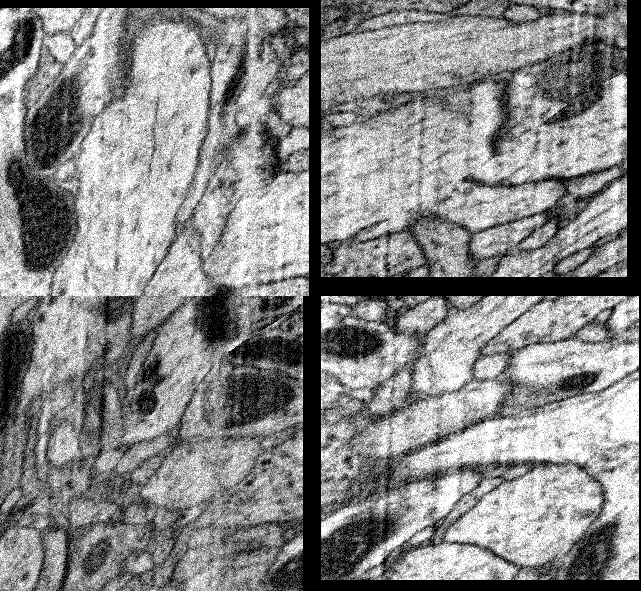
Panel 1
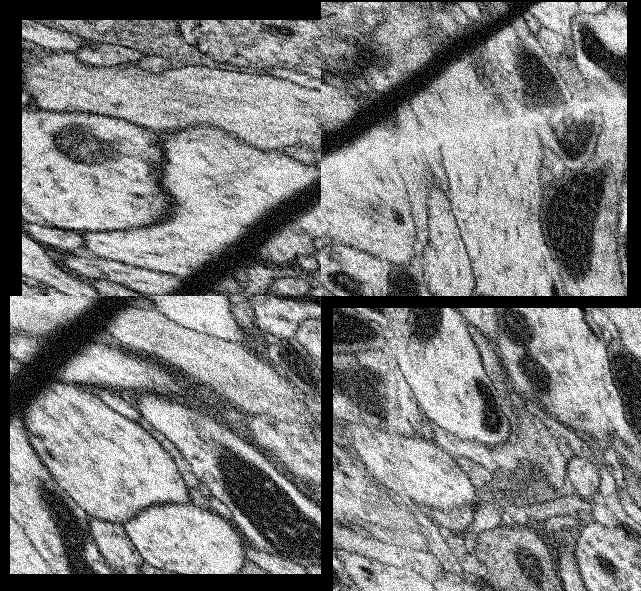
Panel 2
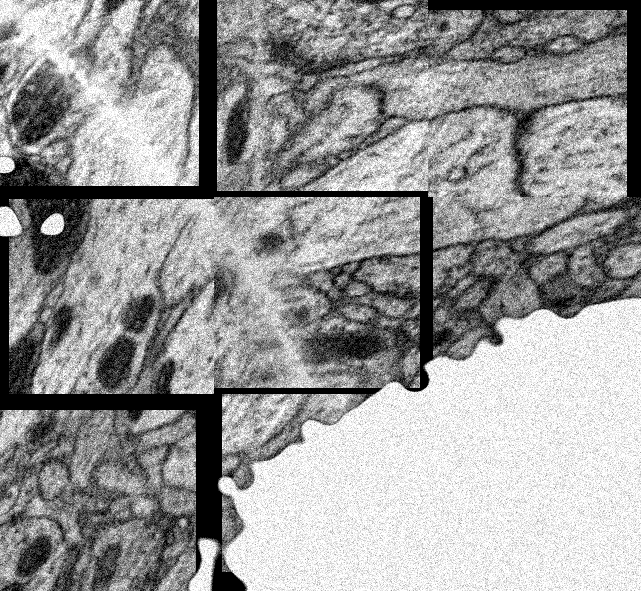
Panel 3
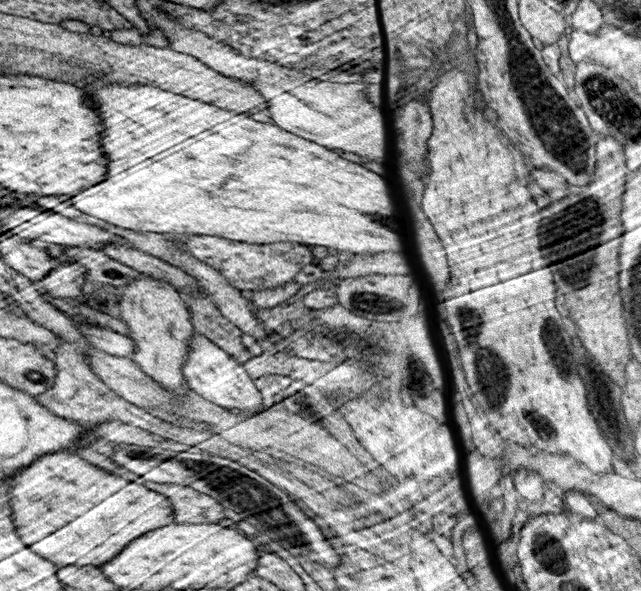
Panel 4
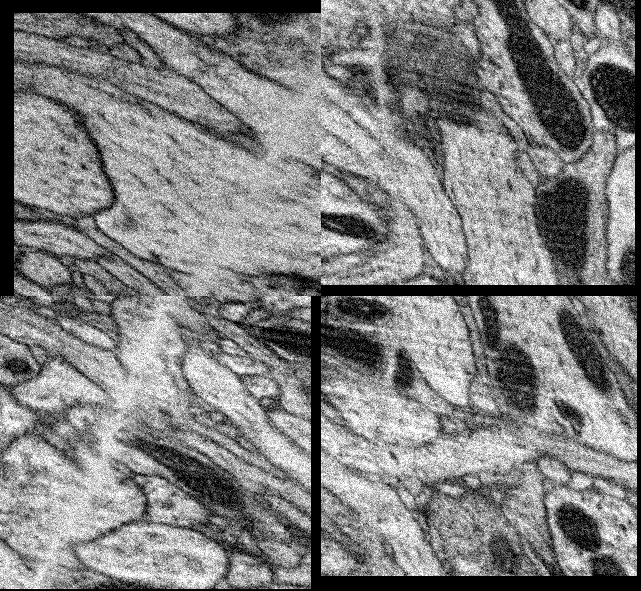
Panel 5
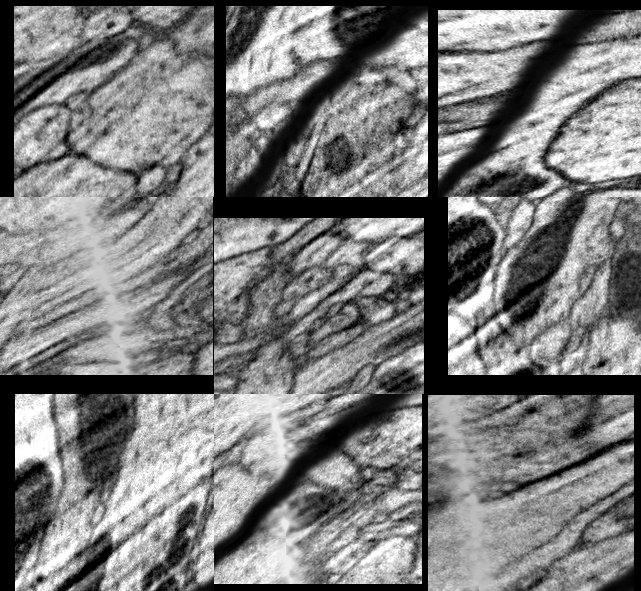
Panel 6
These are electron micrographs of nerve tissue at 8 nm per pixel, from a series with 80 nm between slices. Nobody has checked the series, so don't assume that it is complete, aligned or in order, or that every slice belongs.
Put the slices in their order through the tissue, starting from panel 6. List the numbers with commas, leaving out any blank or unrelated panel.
6, 5, 4, 3, 2, 1

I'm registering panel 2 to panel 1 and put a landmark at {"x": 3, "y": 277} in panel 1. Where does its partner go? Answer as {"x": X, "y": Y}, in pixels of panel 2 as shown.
{"x": 617, "y": 282}

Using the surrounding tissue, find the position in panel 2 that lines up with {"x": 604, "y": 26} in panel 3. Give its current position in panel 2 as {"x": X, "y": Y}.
{"x": 69, "y": 34}

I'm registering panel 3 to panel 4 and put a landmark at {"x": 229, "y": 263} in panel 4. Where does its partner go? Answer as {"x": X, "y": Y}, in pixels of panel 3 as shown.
{"x": 449, "y": 272}

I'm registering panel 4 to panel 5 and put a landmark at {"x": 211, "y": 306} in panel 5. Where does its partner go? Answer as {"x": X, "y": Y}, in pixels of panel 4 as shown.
{"x": 237, "y": 304}

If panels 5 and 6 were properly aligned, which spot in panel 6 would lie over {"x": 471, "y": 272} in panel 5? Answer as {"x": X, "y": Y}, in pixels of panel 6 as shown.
{"x": 197, "y": 477}

